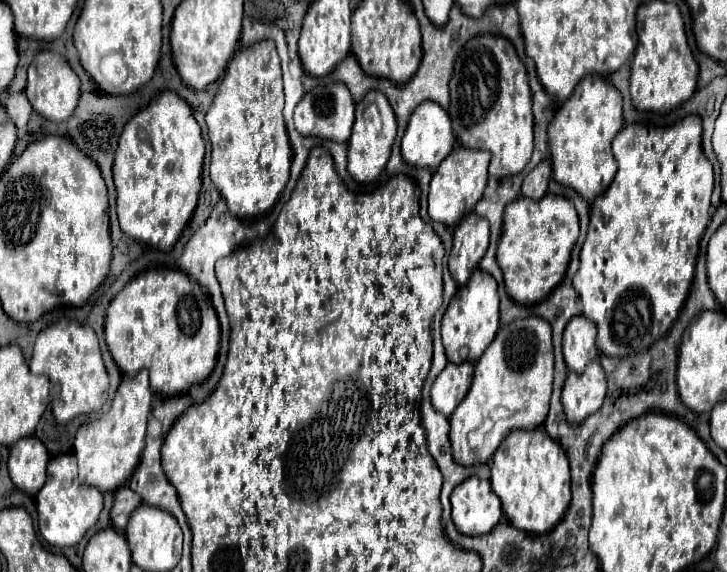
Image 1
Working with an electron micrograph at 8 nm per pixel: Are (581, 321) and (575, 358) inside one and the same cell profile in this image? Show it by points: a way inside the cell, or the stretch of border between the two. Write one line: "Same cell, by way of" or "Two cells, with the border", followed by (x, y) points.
Same cell, by way of (577, 350)

